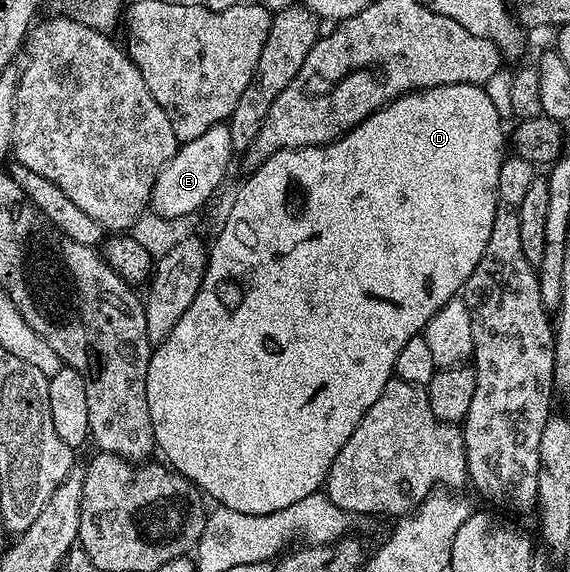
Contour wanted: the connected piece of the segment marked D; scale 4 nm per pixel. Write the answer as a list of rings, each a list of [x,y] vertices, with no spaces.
[[[455,84],[454,86],[426,88],[423,92],[410,92],[406,96],[400,96],[393,100],[385,108],[379,108],[377,112],[373,112],[357,128],[347,132],[339,140],[333,140],[332,143],[319,148],[282,150],[278,154],[266,158],[266,162],[262,162],[262,166],[251,169],[247,173],[248,181],[237,190],[236,201],[233,202],[228,217],[225,218],[224,225],[221,226],[220,233],[216,236],[216,241],[210,244],[208,265],[202,278],[202,286],[198,290],[194,302],[190,302],[186,314],[182,314],[182,318],[178,318],[174,330],[170,330],[168,337],[161,344],[153,347],[150,366],[146,370],[146,402],[150,406],[150,422],[154,430],[159,455],[164,455],[163,459],[167,461],[172,471],[179,472],[181,476],[186,477],[190,483],[200,489],[205,497],[211,498],[213,496],[217,505],[224,505],[230,510],[240,511],[246,515],[264,515],[291,506],[294,502],[306,498],[307,495],[319,493],[325,487],[328,471],[334,458],[338,458],[338,450],[342,450],[342,446],[346,446],[346,438],[350,438],[350,434],[354,434],[354,430],[358,426],[358,422],[362,422],[366,410],[370,410],[370,406],[374,406],[374,402],[378,402],[378,394],[382,394],[386,382],[393,379],[398,353],[402,351],[402,346],[406,346],[406,342],[410,342],[410,338],[421,335],[425,326],[430,322],[430,318],[434,318],[434,314],[438,314],[438,310],[442,306],[446,306],[446,302],[454,299],[457,293],[463,289],[470,274],[474,274],[474,266],[478,266],[478,262],[486,250],[486,242],[490,242],[490,230],[494,226],[494,210],[498,194],[498,174],[506,155],[506,128],[504,132],[503,126],[500,125],[500,112],[496,109],[495,102],[484,91],[485,89],[478,84]]]

